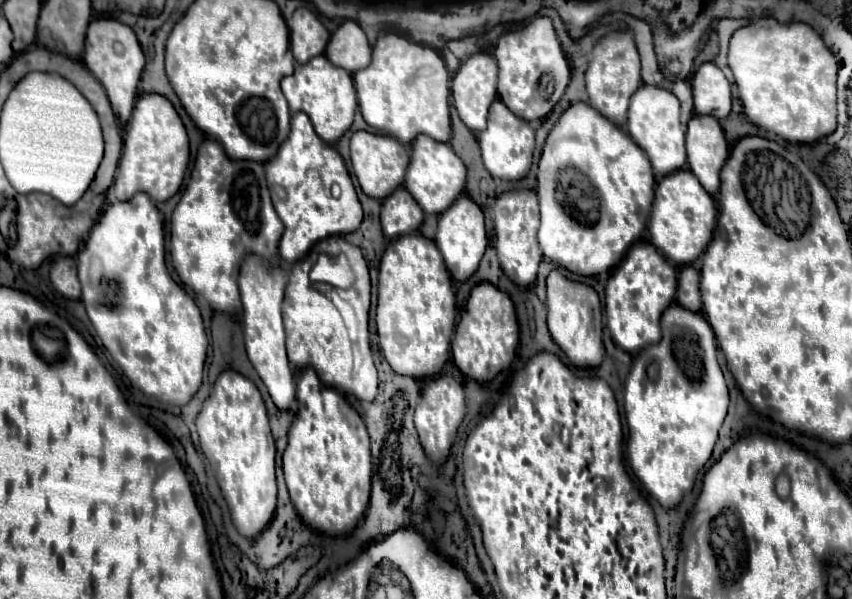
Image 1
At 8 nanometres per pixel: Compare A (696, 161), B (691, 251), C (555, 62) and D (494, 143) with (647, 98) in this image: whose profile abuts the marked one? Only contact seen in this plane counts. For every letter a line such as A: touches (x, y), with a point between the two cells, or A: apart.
A: touches (685, 146)
B: touches (672, 171)
C: apart
D: apart

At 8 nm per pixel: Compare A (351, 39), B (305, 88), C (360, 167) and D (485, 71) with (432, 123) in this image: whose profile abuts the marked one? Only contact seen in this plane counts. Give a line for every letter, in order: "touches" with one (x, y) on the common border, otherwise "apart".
A: touches (369, 63)
B: touches (355, 91)
C: touches (391, 136)
D: touches (449, 90)

